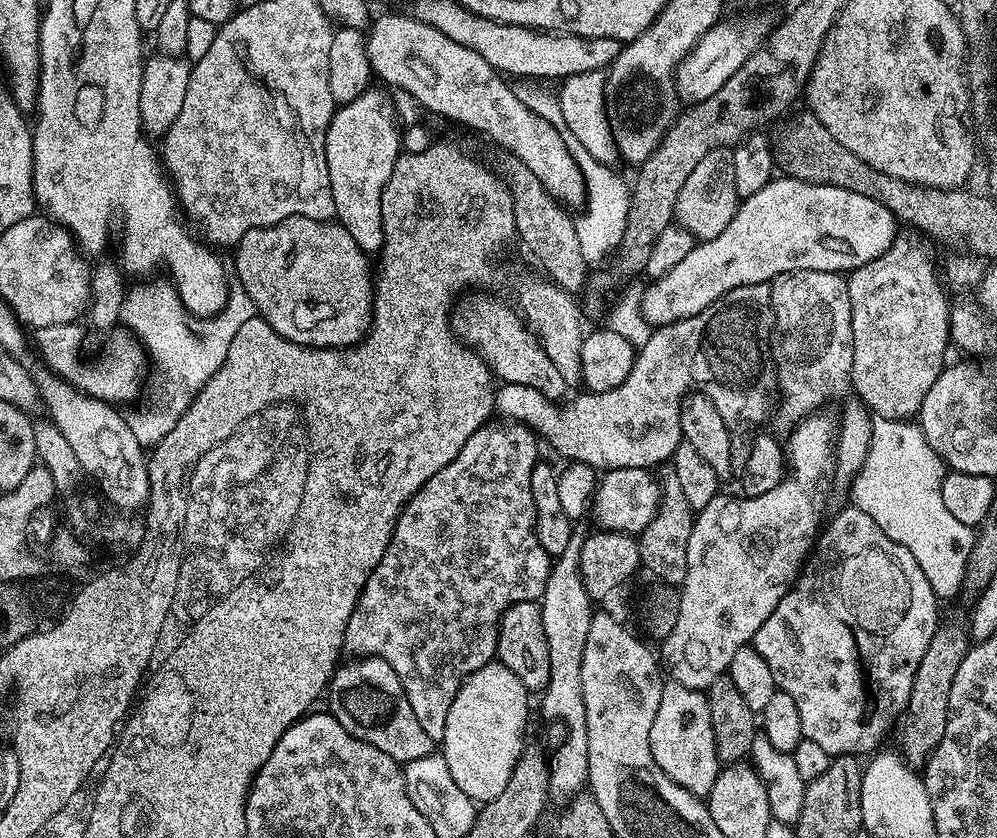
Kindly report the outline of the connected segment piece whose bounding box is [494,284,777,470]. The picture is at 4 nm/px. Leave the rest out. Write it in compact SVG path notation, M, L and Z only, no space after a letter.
M768 284L742 286L706 306L690 318L673 324L659 325L638 350L638 355L626 382L609 392L581 391L577 400L565 399L555 404L550 398L538 394L523 382L504 382L499 385L494 405L508 422L524 424L549 444L553 453L569 456L569 461L580 461L595 470L609 468L655 469L671 461L676 447L682 443L680 434L680 401L695 390L704 393L719 407L729 426L760 424L768 412L768 403L774 400L776 367L772 365L772 289Z

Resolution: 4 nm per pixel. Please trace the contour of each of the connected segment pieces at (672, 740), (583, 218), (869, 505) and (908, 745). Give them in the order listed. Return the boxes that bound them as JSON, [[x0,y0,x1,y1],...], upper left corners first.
[[650,682,722,798],[575,147,632,266],[850,417,976,602],[900,623,970,766]]

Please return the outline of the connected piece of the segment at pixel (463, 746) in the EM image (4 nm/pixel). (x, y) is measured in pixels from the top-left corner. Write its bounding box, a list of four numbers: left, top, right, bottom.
[442,662,529,806]

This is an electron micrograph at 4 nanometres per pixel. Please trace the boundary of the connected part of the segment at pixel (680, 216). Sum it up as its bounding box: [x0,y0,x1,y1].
[675,148,738,241]

